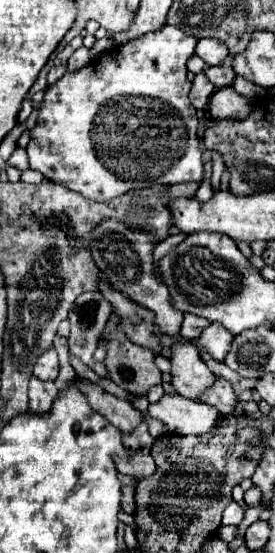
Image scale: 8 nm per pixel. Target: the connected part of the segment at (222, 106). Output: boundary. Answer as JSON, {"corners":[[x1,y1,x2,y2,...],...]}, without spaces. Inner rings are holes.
{"corners":[[232,86,220,88,212,94,208,102,208,112,212,118,234,118,242,120,250,112,250,102,240,96]]}

